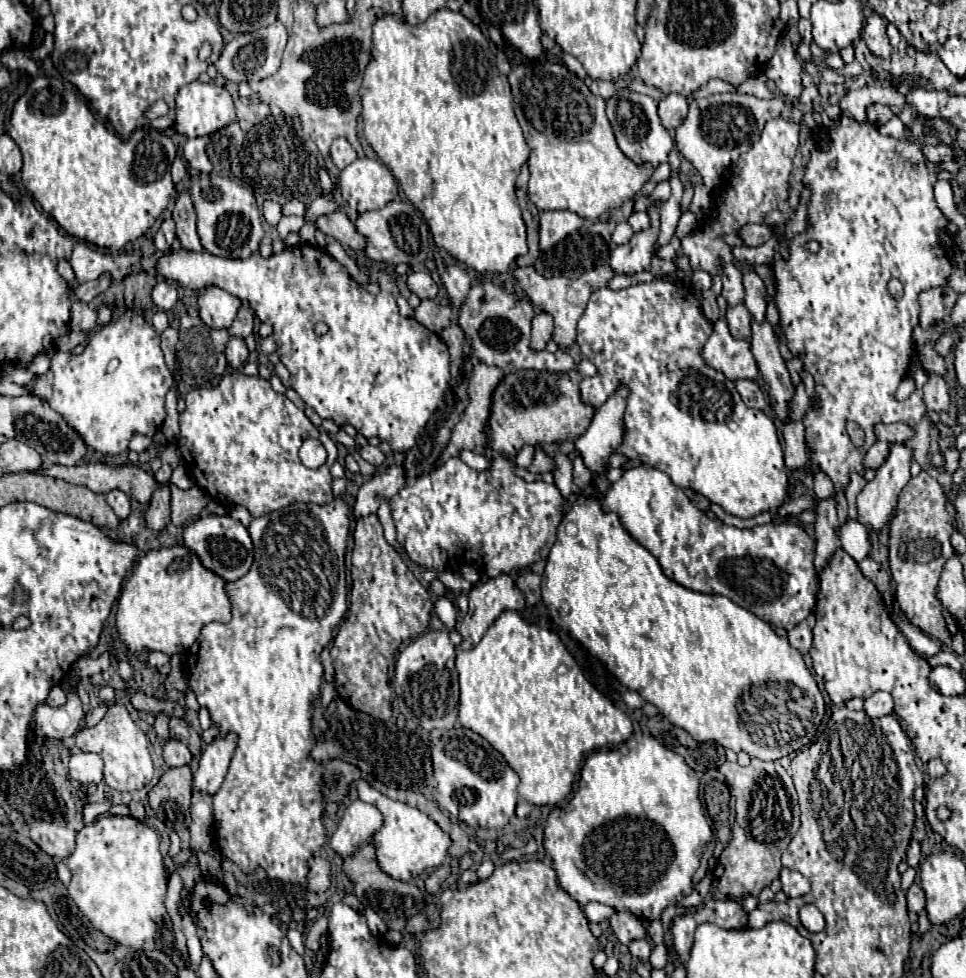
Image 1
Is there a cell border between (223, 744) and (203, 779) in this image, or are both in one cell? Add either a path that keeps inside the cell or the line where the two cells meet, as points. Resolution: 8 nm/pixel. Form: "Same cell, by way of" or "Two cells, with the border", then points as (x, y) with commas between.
Same cell, by way of (219, 763), (212, 773), (203, 778)

